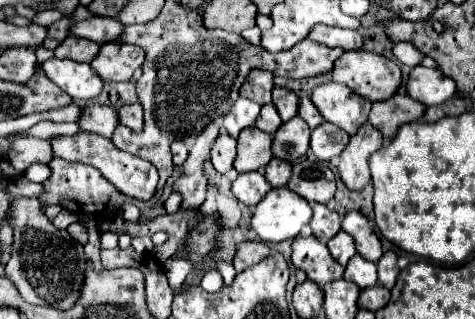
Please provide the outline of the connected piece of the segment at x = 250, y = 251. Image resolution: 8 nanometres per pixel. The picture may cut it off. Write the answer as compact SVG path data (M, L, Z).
M241 242L239 252L235 254L233 266L235 266L237 272L243 272L251 264L267 258L269 254L271 254L271 246L265 244L265 242Z

